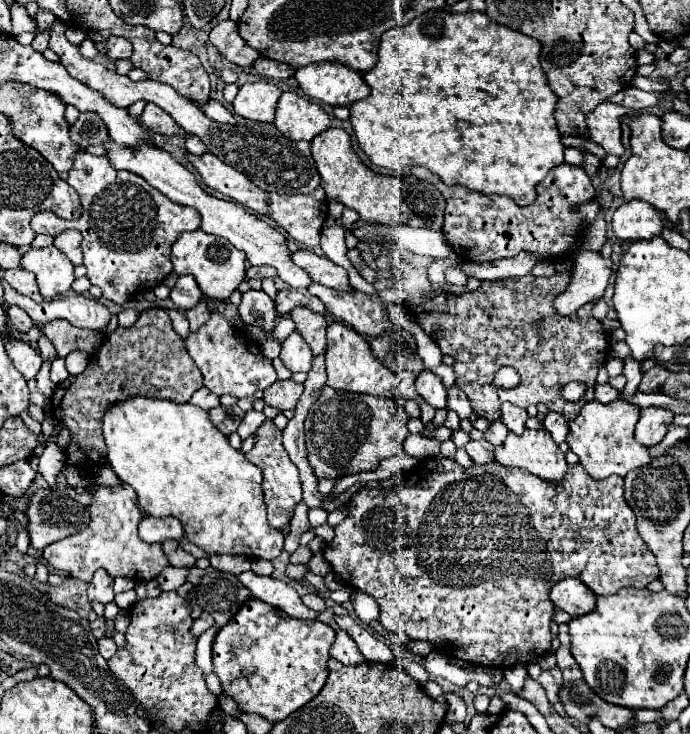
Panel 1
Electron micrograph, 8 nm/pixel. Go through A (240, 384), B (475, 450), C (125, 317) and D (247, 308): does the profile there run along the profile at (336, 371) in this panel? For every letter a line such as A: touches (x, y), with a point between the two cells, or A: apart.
A: apart
B: apart
C: apart
D: apart

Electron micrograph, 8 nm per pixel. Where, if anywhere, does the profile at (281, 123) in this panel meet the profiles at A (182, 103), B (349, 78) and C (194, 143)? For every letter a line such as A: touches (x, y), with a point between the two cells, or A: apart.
A: touches (293, 139)
B: touches (311, 99)
C: apart

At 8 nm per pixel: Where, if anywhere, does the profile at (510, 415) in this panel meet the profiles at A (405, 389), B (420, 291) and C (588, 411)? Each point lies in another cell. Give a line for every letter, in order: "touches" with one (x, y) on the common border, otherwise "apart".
A: apart
B: touches (513, 403)
C: apart

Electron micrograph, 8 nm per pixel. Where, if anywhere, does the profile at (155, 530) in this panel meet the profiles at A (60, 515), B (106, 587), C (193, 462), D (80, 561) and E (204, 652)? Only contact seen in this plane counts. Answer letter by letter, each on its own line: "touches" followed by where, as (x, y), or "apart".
A: apart
B: apart
C: touches (168, 517)
D: touches (141, 537)
E: apart

